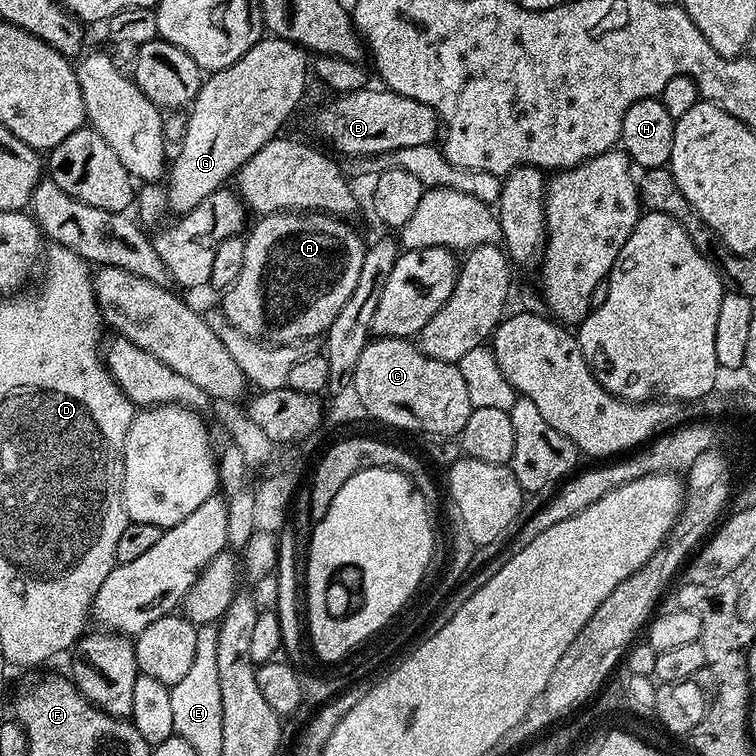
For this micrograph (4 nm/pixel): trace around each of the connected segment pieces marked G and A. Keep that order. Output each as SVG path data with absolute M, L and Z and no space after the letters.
M277 38L261 39L250 50L246 50L238 62L211 73L203 81L186 112L188 121L184 124L184 141L180 144L180 153L177 156L175 153L166 176L167 207L171 211L173 208L176 214L194 210L202 198L225 187L240 171L240 167L250 162L250 158L254 158L262 146L266 146L266 142L277 139L281 135L280 127L291 118L292 111L299 106L304 96L308 76L310 80L309 53L293 41Z
M269 212L257 220L260 221L244 241L246 255L242 271L223 293L225 318L242 335L272 346L323 337L357 285L366 241L348 225L347 219L326 212Z

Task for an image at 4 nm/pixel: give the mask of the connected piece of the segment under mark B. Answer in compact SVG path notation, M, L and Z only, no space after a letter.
M365 86L353 92L341 92L316 112L316 132L329 140L344 156L355 158L387 157L410 146L436 144L441 131L433 108L414 98L399 96L383 86Z

